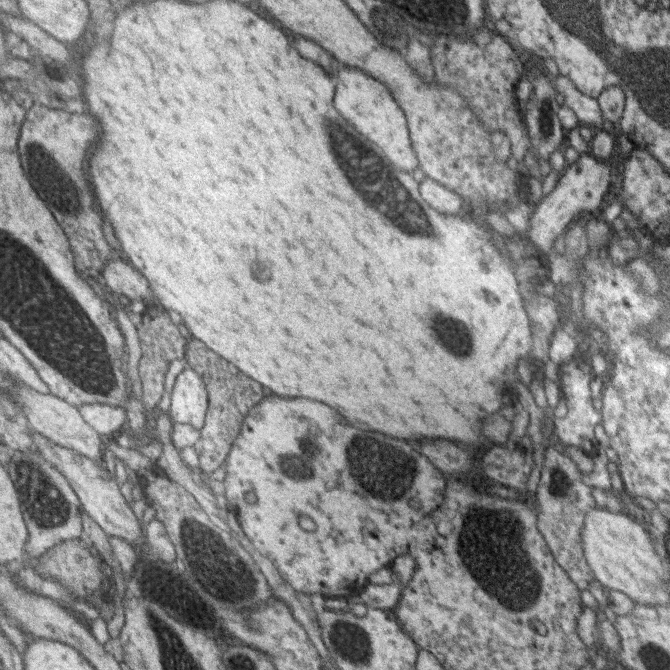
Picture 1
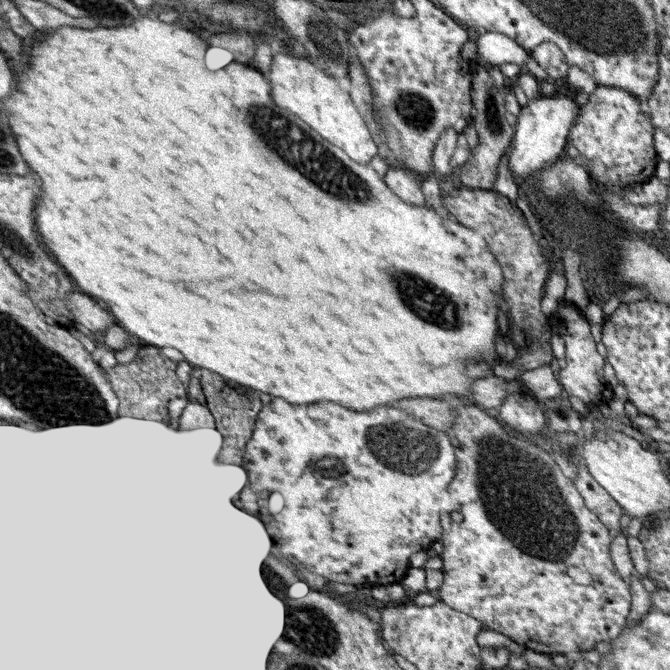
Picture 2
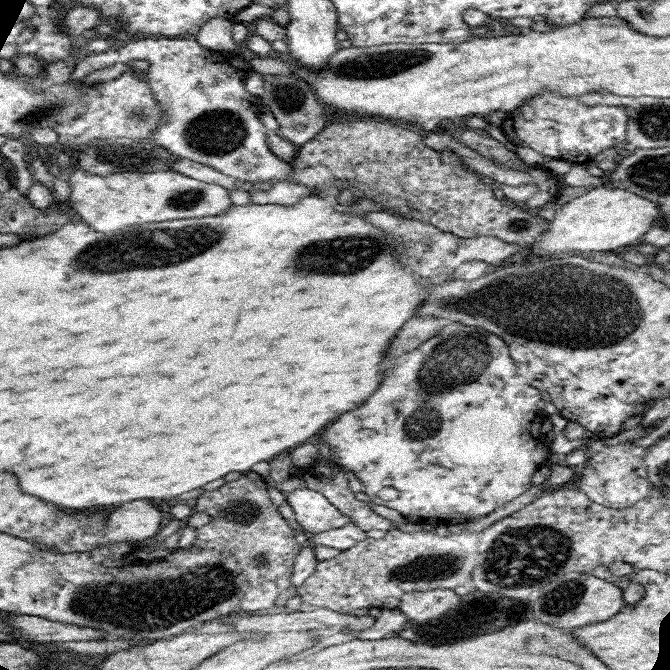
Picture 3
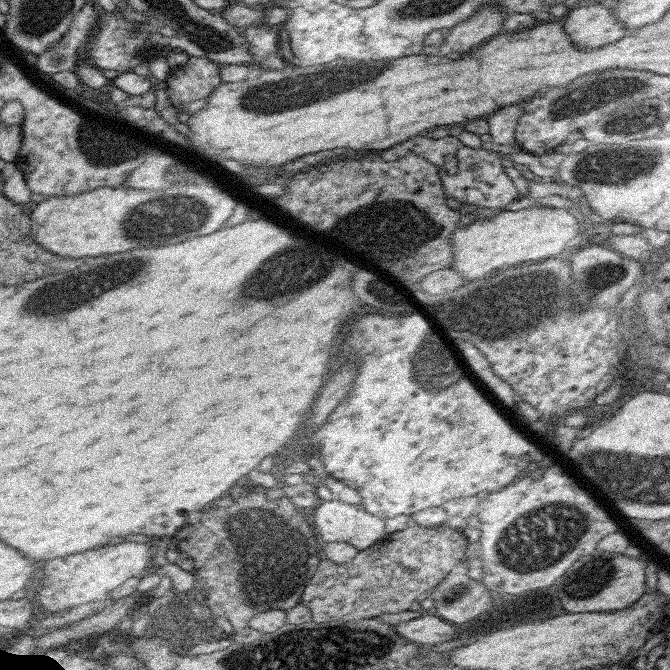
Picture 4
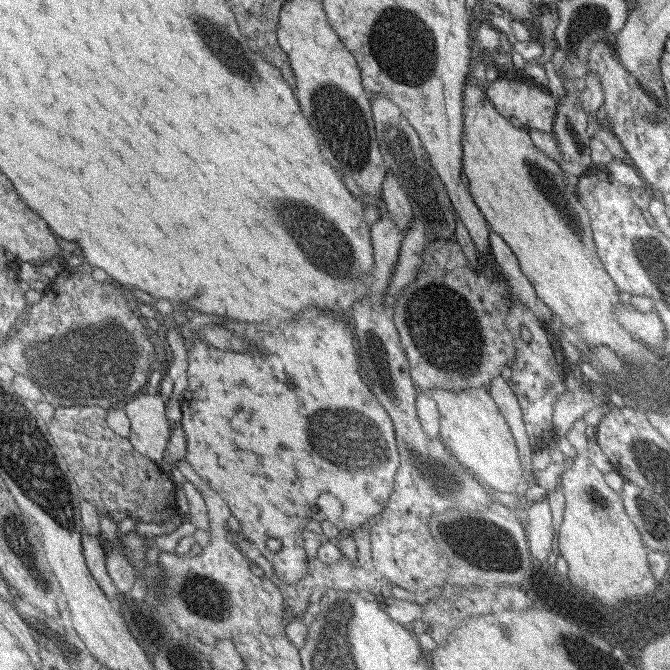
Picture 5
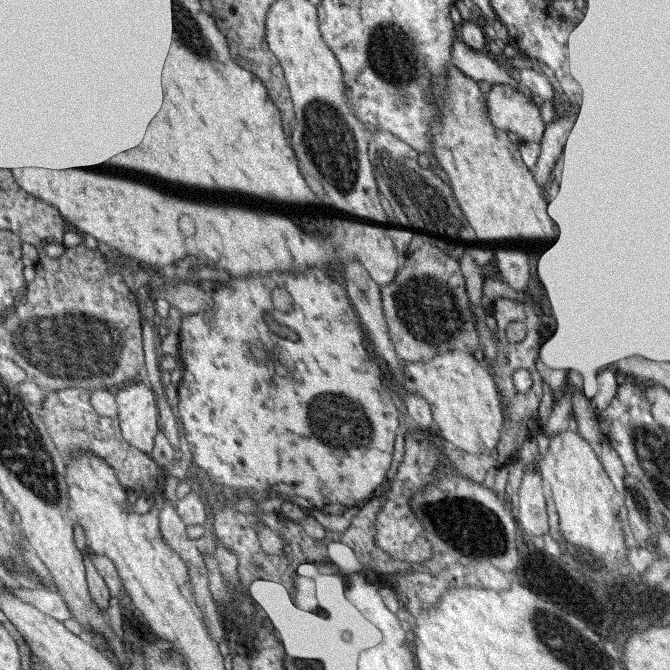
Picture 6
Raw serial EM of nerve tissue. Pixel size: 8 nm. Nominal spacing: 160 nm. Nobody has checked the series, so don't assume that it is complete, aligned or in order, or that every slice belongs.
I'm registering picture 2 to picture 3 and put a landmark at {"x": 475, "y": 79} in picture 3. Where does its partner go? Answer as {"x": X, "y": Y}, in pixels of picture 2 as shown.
{"x": 620, "y": 270}

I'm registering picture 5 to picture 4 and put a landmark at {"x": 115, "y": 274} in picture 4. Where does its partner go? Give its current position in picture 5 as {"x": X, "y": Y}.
{"x": 290, "y": 107}

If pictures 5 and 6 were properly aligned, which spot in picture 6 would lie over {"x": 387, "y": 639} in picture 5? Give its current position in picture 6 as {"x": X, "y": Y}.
{"x": 388, "y": 632}

